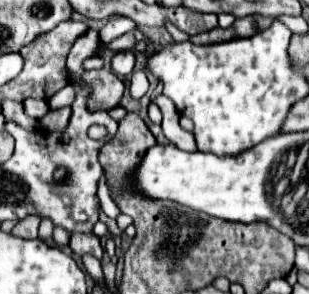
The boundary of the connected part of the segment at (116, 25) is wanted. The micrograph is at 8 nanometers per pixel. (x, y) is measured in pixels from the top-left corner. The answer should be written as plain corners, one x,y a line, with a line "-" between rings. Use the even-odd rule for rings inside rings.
120,16
120,18
108,20
108,24
98,32
98,36
100,36
100,42
110,42
110,40
114,40
114,38
118,38
124,32
130,32
134,28
136,28
134,20
130,20
126,16

